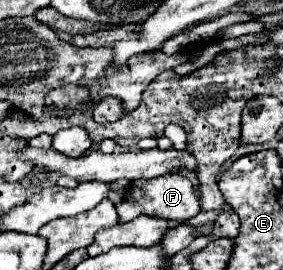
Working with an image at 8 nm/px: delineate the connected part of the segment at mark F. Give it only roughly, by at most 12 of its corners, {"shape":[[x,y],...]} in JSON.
{"shape":[[180,173],[132,181],[118,223],[140,215],[188,221],[200,213]]}

